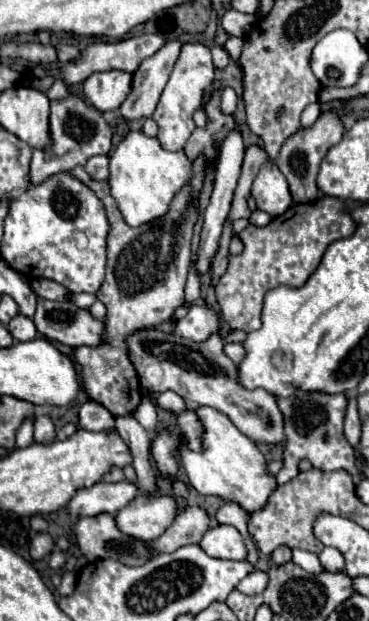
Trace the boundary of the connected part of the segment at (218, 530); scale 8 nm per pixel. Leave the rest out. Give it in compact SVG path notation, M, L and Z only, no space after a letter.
M218 524L208 528L204 538L200 540L200 548L214 558L232 558L232 560L246 560L248 548L244 544L242 534L228 524Z

